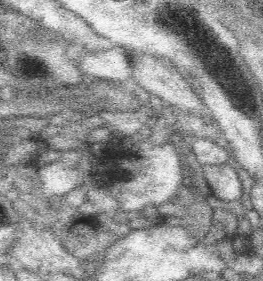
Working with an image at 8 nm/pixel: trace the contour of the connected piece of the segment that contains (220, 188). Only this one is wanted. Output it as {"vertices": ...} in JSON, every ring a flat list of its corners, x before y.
{"vertices":[[228,162,216,164,216,166,206,166,206,168,198,166,198,172,202,172,202,176,208,180,208,186,212,190,210,194,216,196,218,200,222,200,224,204,242,198,242,184,240,184,238,172]]}

